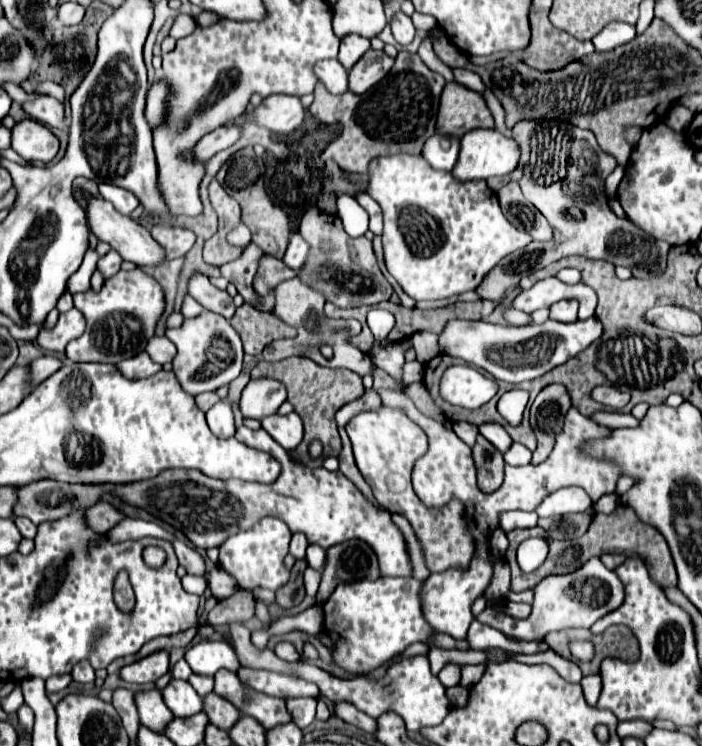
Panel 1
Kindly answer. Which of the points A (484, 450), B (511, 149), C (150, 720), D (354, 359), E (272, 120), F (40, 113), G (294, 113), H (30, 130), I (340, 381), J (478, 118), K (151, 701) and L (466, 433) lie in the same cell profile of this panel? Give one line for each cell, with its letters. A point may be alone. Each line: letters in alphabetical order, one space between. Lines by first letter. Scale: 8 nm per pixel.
A
B
C K
D
E G
F
H
I
J
L

